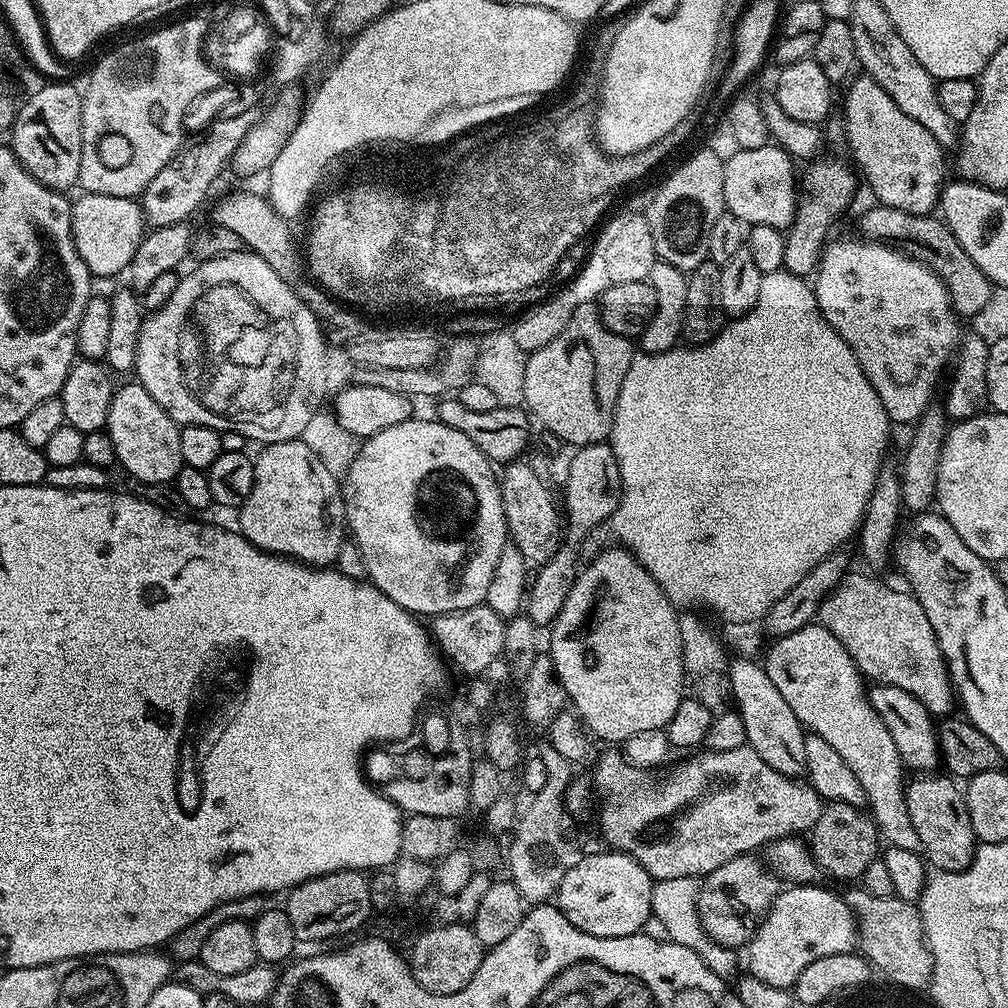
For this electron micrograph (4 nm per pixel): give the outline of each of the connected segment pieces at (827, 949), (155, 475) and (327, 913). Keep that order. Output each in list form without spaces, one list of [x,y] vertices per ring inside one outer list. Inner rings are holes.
[[[813,882],[785,887],[776,895],[764,920],[748,941],[747,971],[754,978],[766,982],[766,986],[791,989],[798,974],[802,974],[810,962],[818,962],[818,958],[830,954],[846,954],[857,947],[858,928],[847,899],[818,885]]]
[[[139,382],[131,383],[124,384],[121,388],[119,385],[113,391],[110,402],[106,431],[110,442],[114,442],[116,464],[124,467],[133,476],[133,481],[141,484],[172,484],[180,469],[185,467],[182,446],[178,446],[181,425],[172,420],[170,414],[166,414],[166,410],[162,410],[162,406],[158,406],[158,402],[154,402],[154,398],[150,398],[148,391]]]
[[[340,868],[336,872],[327,872],[321,876],[315,876],[310,878],[306,882],[297,884],[295,888],[291,889],[287,893],[288,904],[286,903],[286,911],[290,922],[294,925],[294,934],[296,935],[297,941],[304,942],[304,940],[332,940],[335,936],[344,936],[347,932],[356,932],[364,923],[368,920],[368,915],[373,915],[374,909],[372,903],[370,902],[370,886],[368,885],[369,877],[365,875],[363,871],[357,870],[355,868]]]

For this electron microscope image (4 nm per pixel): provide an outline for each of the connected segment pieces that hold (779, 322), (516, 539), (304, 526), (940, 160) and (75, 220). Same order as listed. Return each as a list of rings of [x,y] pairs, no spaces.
[[[765,272],[758,302],[749,312],[725,323],[724,329],[710,342],[695,346],[677,346],[669,352],[641,351],[633,355],[630,370],[622,378],[618,402],[614,410],[610,445],[621,474],[620,504],[610,519],[612,532],[637,562],[658,582],[666,598],[680,610],[709,608],[728,624],[763,621],[764,613],[789,592],[818,562],[837,551],[848,539],[857,535],[872,500],[880,463],[888,448],[890,421],[883,409],[882,398],[866,378],[854,350],[826,322],[820,313],[813,285],[805,277],[792,272]]]
[[[508,462],[503,465],[504,476],[499,477],[500,493],[504,513],[508,519],[508,534],[511,543],[524,556],[529,565],[541,566],[554,558],[556,549],[562,543],[562,512],[552,501],[552,488],[534,474],[532,464]]]
[[[300,438],[265,444],[254,456],[254,482],[250,498],[238,509],[240,525],[238,531],[255,548],[270,552],[273,556],[283,556],[298,560],[313,568],[326,568],[335,565],[338,550],[346,542],[346,517],[344,514],[344,494],[342,484],[332,476],[322,462],[311,452]]]
[[[857,75],[847,88],[848,93],[844,96],[844,132],[848,135],[848,148],[856,159],[855,167],[868,175],[868,182],[880,199],[877,201],[885,208],[906,210],[919,216],[935,213],[940,202],[940,191],[946,183],[945,149],[940,147],[926,126],[914,122],[910,114],[902,114],[902,110],[898,110],[898,102],[894,102],[894,98],[890,98],[890,94],[886,94],[874,78]]]
[[[84,192],[72,205],[72,238],[82,261],[93,277],[116,276],[132,263],[146,235],[143,207],[131,196]]]

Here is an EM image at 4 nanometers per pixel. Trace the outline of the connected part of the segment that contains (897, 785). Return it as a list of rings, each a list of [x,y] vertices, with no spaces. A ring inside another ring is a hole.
[[[819,622],[773,639],[771,643],[768,657],[762,660],[766,674],[805,729],[830,742],[846,766],[854,770],[854,778],[858,778],[868,799],[866,808],[877,833],[883,839],[885,836],[893,848],[920,852],[918,834],[910,822],[910,810],[906,810],[906,769],[900,760],[898,746],[894,746],[886,722],[882,722],[872,708],[866,695],[865,677],[850,654],[846,654],[846,646]]]

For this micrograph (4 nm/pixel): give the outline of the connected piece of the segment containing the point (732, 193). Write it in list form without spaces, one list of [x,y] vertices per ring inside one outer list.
[[[772,142],[763,144],[761,148],[742,148],[733,151],[733,153],[733,156],[731,157],[729,155],[724,162],[724,203],[726,205],[727,211],[733,212],[733,214],[735,214],[738,218],[742,218],[744,223],[749,226],[753,224],[766,224],[781,230],[787,229],[789,225],[792,224],[796,216],[798,205],[798,191],[796,192],[796,172],[794,169],[792,169],[792,164],[794,164],[793,157],[786,153],[781,147]]]

